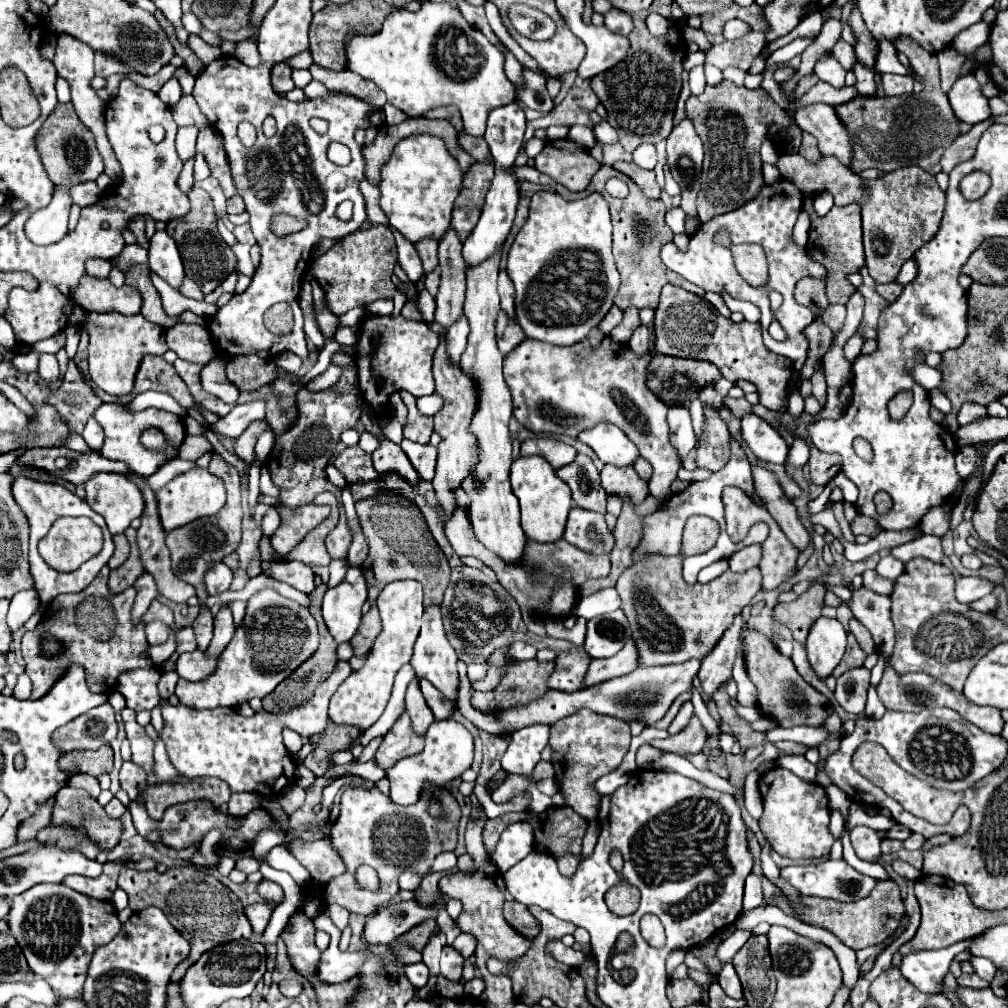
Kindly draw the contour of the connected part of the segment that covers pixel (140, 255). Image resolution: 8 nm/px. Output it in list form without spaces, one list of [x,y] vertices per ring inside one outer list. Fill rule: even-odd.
[[[128,244],[122,248],[122,252],[116,256],[116,260],[110,260],[114,268],[118,270],[126,270],[126,266],[132,264],[148,264],[148,252],[144,250],[144,246],[140,248],[138,244]]]

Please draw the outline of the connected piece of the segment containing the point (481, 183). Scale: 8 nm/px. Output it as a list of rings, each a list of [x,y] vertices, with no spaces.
[[[488,160],[484,164],[474,162],[474,166],[464,174],[464,182],[462,182],[462,190],[454,202],[454,210],[452,210],[452,224],[456,224],[456,232],[460,232],[460,240],[464,242],[464,236],[468,236],[468,232],[472,232],[472,228],[476,226],[476,220],[480,218],[482,206],[484,206],[484,198],[486,192],[490,188],[490,182],[494,178],[494,166],[488,164]]]

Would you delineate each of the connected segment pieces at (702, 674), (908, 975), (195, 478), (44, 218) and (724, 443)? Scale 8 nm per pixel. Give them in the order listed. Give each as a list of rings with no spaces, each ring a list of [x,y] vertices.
[[[738,614],[734,624],[720,638],[720,644],[716,644],[714,652],[710,652],[710,656],[706,656],[706,660],[702,660],[698,678],[700,678],[700,686],[702,686],[704,694],[712,696],[722,682],[730,680],[734,656],[740,648],[742,624],[744,624],[744,618]]]
[[[974,938],[958,942],[950,948],[942,950],[920,950],[920,952],[910,952],[902,956],[902,962],[898,970],[906,980],[910,980],[916,988],[922,992],[940,992],[940,982],[944,980],[944,974],[948,972],[948,966],[952,958],[958,952],[964,952],[970,948]]]
[[[192,468],[184,474],[176,476],[164,488],[160,488],[156,492],[156,500],[158,500],[158,510],[160,510],[160,520],[162,520],[164,530],[172,530],[172,528],[184,526],[196,518],[212,516],[212,514],[220,512],[226,502],[226,488],[224,488],[224,482],[216,476],[212,476],[208,470]]]
[[[54,186],[54,198],[52,202],[32,214],[26,222],[26,236],[34,244],[52,244],[62,240],[62,236],[68,232],[68,212],[72,206],[70,188],[66,186]]]
[[[704,406],[704,432],[698,442],[698,468],[718,472],[730,458],[730,432],[716,410]]]

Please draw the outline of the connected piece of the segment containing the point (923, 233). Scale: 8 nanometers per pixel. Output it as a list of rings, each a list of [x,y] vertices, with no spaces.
[[[784,154],[778,158],[776,166],[782,176],[796,180],[804,194],[828,191],[834,194],[836,206],[858,204],[862,208],[866,268],[878,284],[892,282],[904,260],[910,260],[912,252],[920,248],[920,244],[926,244],[940,226],[944,192],[936,178],[922,168],[898,168],[896,172],[882,174],[876,180],[864,180],[846,168],[836,156],[820,156],[816,162],[808,162],[800,154]]]

